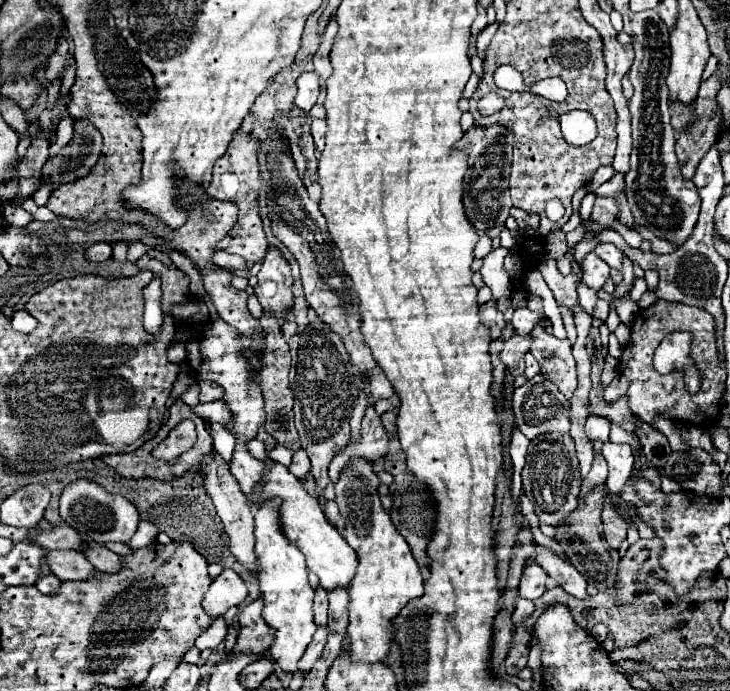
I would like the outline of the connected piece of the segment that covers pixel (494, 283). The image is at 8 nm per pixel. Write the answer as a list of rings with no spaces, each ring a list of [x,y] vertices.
[[[496,247],[492,249],[486,257],[484,257],[484,265],[480,269],[482,277],[484,277],[484,283],[492,289],[492,295],[494,299],[498,297],[510,297],[512,293],[512,283],[510,279],[506,277],[506,271],[502,267],[502,261],[504,257],[508,255],[510,251],[504,249],[504,247]]]

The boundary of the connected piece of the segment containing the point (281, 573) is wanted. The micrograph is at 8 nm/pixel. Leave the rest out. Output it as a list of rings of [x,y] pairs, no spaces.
[[[272,497],[264,501],[256,509],[256,555],[260,563],[260,593],[264,597],[264,611],[262,617],[264,621],[274,627],[276,639],[270,647],[272,659],[284,669],[294,673],[298,667],[296,663],[300,661],[304,649],[312,641],[312,635],[316,633],[314,625],[314,611],[312,611],[312,597],[314,589],[308,583],[308,569],[304,555],[296,545],[292,545],[280,529],[280,497]]]

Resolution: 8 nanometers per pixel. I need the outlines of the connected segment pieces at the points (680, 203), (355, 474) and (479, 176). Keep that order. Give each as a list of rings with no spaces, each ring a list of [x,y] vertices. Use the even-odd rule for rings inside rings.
[[[658,11],[632,13],[624,17],[624,33],[632,37],[636,59],[628,73],[634,95],[628,101],[632,113],[632,153],[630,169],[626,173],[626,195],[632,215],[638,225],[652,231],[656,237],[672,241],[680,247],[692,233],[698,213],[700,195],[692,181],[686,181],[680,173],[680,165],[674,153],[674,129],[668,113],[668,65],[670,65],[670,29],[660,21]]]
[[[352,457],[352,461],[348,463],[348,469],[344,469],[344,473],[340,473],[340,481],[336,481],[336,503],[340,507],[340,515],[346,521],[344,537],[346,537],[348,545],[354,547],[360,557],[358,571],[348,587],[348,593],[350,593],[350,607],[348,607],[350,609],[350,623],[348,623],[350,651],[352,651],[352,659],[372,661],[372,663],[384,661],[388,655],[392,633],[394,633],[392,619],[402,611],[402,607],[410,599],[420,597],[424,593],[424,581],[422,581],[422,573],[418,569],[418,563],[410,551],[410,545],[398,533],[398,529],[392,525],[388,511],[382,507],[378,487],[380,487],[380,479],[374,473],[374,463],[364,461],[362,457]]]
[[[472,125],[458,147],[468,151],[468,173],[464,177],[464,209],[468,221],[478,229],[486,231],[490,227],[500,227],[506,223],[510,215],[510,167],[512,167],[512,149],[514,149],[514,133],[506,125],[478,127]]]

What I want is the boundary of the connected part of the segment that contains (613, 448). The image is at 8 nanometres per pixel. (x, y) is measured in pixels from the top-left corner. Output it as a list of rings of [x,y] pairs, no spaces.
[[[604,443],[602,455],[608,463],[608,479],[606,487],[614,497],[620,497],[628,477],[632,475],[634,467],[634,453],[630,445],[616,445],[616,443]]]

